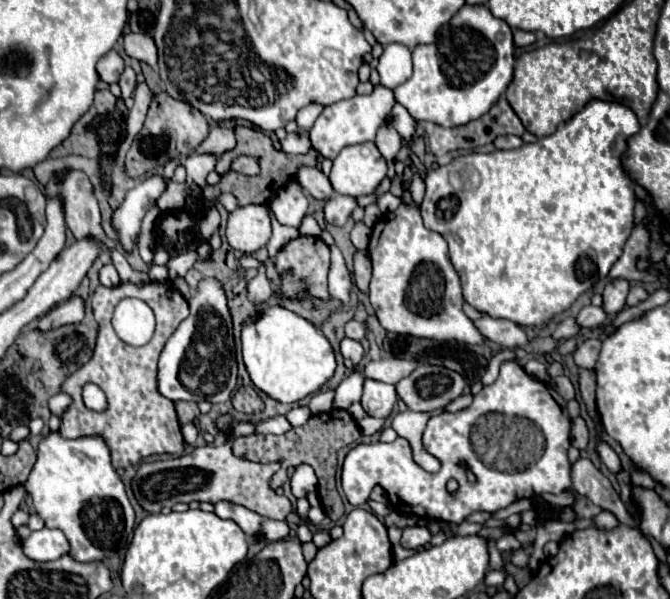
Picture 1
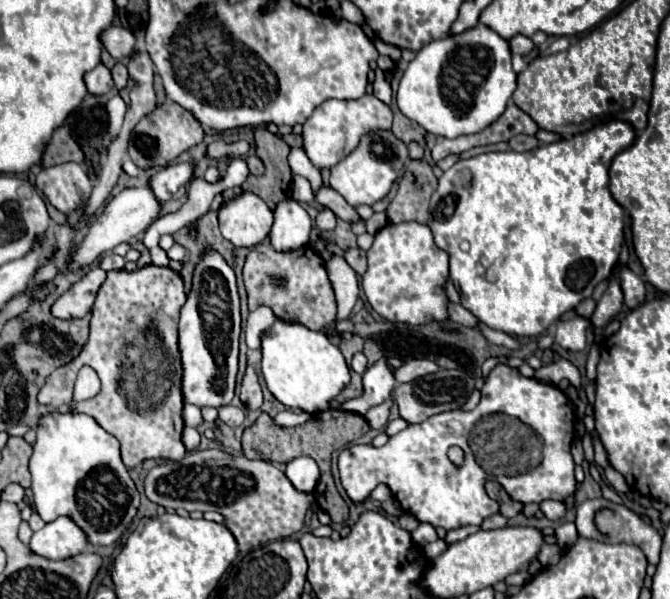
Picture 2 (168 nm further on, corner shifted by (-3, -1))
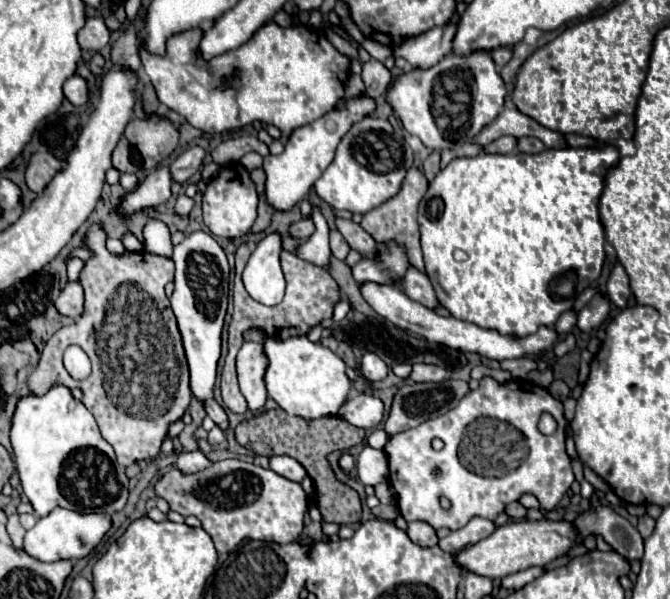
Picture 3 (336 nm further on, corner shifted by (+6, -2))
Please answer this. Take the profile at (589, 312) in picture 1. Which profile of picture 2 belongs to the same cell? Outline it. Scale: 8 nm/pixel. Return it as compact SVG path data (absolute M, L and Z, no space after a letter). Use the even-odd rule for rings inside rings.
M582 316L564 320L564 322L560 320L556 324L554 338L566 350L584 350L584 344L586 344L586 328L588 326L590 326L590 320L588 318L582 318Z

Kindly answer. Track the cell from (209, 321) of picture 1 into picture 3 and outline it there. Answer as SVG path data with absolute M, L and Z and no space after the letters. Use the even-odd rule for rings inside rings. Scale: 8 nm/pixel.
M203 231L187 235L171 255L175 263L175 291L171 295L171 309L177 317L181 331L185 359L189 365L189 387L191 393L205 407L207 415L225 431L227 415L223 407L215 401L213 389L217 381L217 365L221 357L221 333L227 313L227 295L229 295L229 265L225 251L217 241Z

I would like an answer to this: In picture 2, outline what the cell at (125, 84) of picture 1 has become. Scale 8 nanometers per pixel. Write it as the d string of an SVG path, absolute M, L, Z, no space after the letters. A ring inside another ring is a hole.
M116 62L116 64L110 68L110 72L112 72L112 80L114 80L116 88L122 90L122 88L126 86L126 82L128 82L128 70L126 70L126 66L120 64L120 62Z

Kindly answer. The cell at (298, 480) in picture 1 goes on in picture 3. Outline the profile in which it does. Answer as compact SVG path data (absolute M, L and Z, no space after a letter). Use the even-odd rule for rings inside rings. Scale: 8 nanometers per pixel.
M271 457L269 459L269 469L273 469L281 477L285 477L289 481L295 481L295 483L301 483L307 477L305 467L299 461L295 461L293 457Z

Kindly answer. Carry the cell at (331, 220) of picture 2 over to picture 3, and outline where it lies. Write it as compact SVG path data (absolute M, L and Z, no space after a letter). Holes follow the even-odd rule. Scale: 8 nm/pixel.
M305 217L305 219L301 219L299 223L291 225L289 231L291 231L291 235L293 235L295 239L307 239L307 237L313 235L313 231L315 231L315 223L313 223L311 217Z

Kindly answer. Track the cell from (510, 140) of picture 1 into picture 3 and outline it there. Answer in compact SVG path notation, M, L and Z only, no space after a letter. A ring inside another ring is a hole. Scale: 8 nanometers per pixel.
M519 137L517 149L521 153L541 153L545 149L545 145L541 141L537 141L537 137Z

